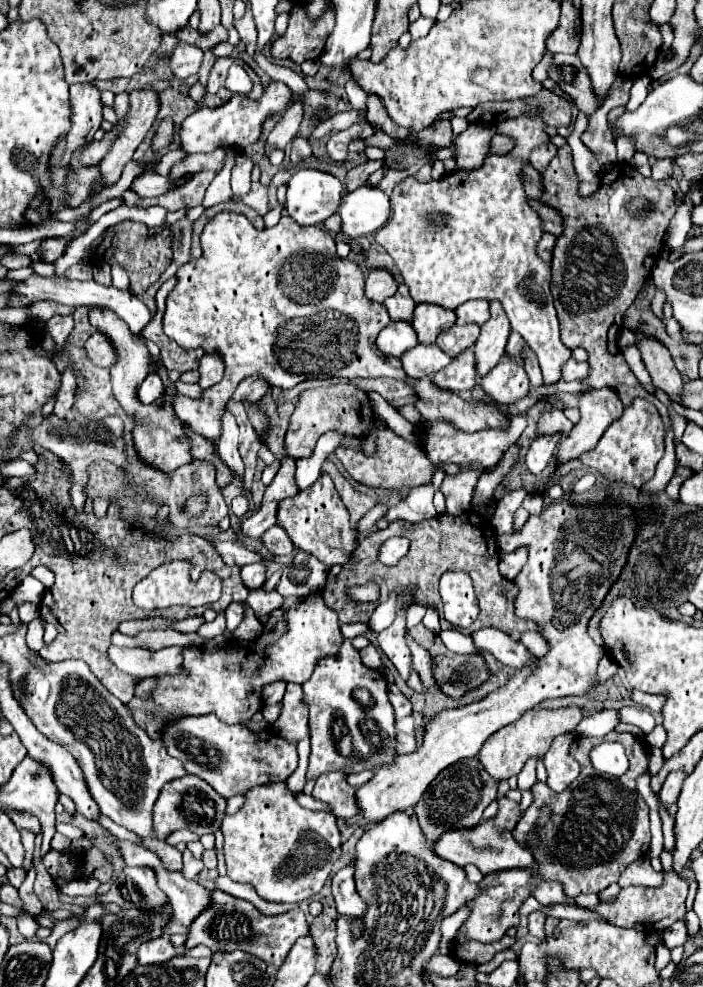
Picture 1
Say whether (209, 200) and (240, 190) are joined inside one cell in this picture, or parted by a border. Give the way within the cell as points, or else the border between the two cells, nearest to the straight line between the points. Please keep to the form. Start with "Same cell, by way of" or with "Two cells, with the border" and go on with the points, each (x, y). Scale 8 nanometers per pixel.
Two cells, with the border (234, 197), (230, 185), (230, 177), (232, 169), (234, 167), (234, 163), (236, 162), (236, 159), (238, 158), (238, 155), (241, 153), (241, 151)

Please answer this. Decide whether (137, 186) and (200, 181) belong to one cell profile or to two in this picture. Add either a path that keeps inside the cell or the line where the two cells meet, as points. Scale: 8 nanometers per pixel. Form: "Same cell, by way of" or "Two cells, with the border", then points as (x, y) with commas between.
Two cells, with the border (142, 197), (146, 198), (162, 196), (167, 192), (173, 191), (175, 189), (175, 186)

